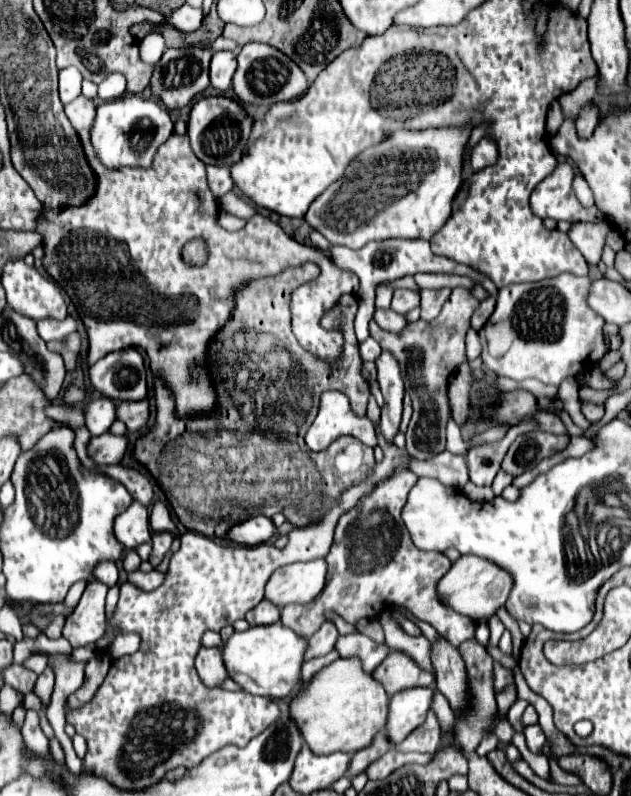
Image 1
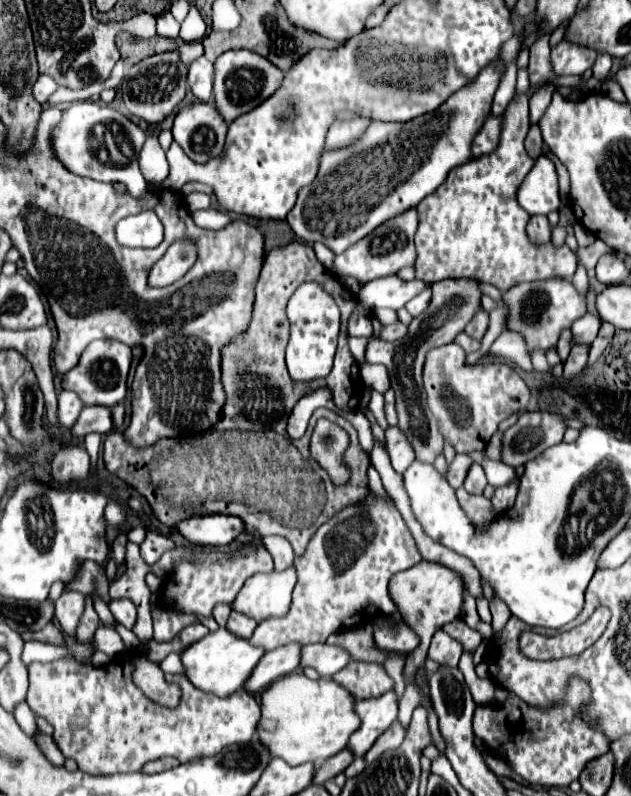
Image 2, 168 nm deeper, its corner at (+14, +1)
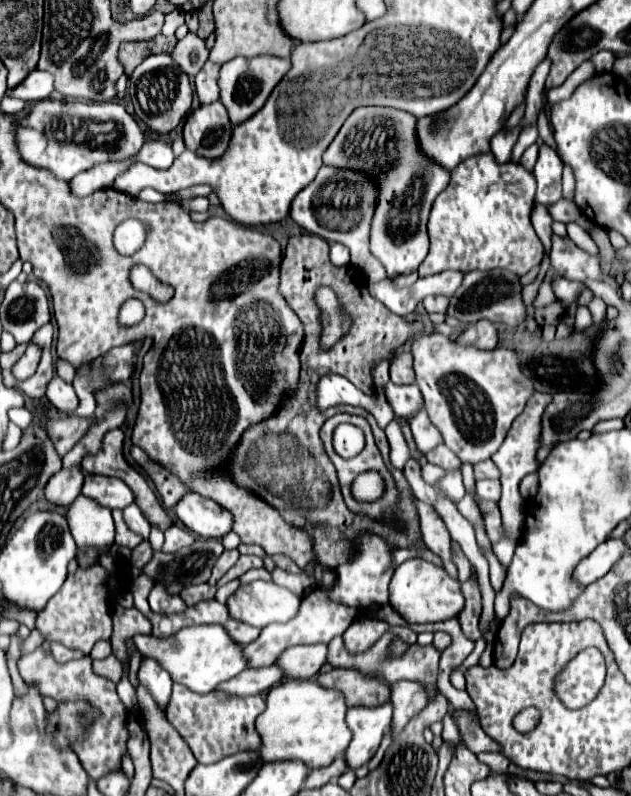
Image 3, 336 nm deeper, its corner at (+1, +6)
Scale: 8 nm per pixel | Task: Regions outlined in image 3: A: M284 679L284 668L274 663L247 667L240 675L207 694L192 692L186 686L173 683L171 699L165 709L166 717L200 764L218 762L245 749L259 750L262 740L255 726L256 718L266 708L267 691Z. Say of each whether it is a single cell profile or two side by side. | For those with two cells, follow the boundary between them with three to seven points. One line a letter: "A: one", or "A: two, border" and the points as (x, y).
A: two, border (217, 690), (242, 696), (257, 693), (264, 694)

